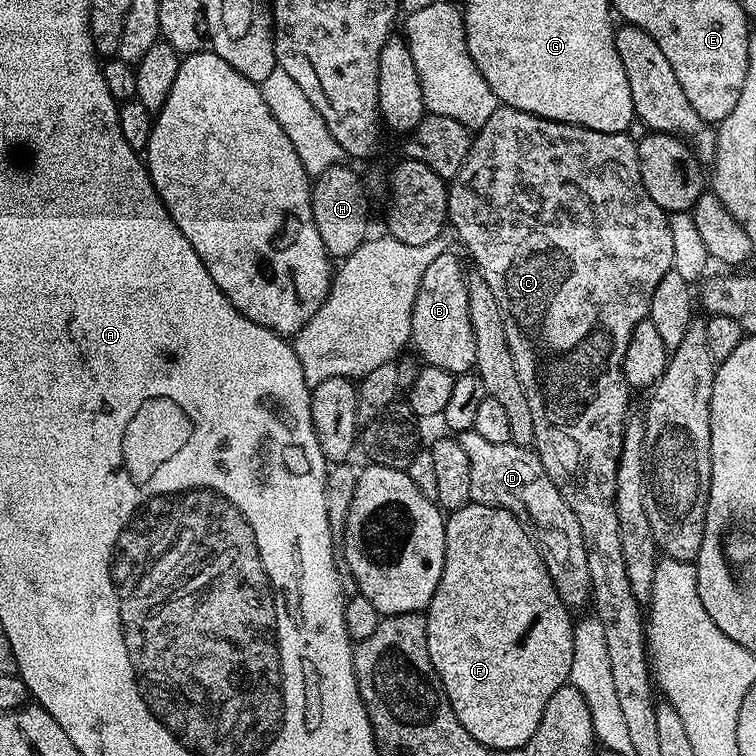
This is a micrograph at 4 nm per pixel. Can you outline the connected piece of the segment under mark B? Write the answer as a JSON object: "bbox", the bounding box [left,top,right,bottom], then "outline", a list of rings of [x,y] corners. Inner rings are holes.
{"bbox":[411,251,474,374],"outline":[[[451,251],[439,254],[423,275],[414,300],[411,343],[420,351],[425,365],[433,364],[453,374],[473,371],[474,330],[470,326],[468,281],[460,260]]]}

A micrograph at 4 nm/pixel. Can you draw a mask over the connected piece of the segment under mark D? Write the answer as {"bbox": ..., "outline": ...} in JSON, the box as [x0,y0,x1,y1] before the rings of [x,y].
{"bbox":[458,431,592,610],"outline":[[[474,431],[459,433],[458,439],[462,450],[466,450],[466,458],[470,460],[472,500],[477,504],[506,508],[527,521],[533,529],[536,527],[552,543],[552,556],[557,564],[556,568],[555,564],[549,567],[548,573],[562,602],[572,610],[577,610],[584,603],[587,605],[592,594],[592,583],[582,526],[578,526],[574,510],[566,506],[566,498],[558,494],[558,486],[554,486],[550,474],[546,474],[539,455],[532,448],[519,448],[514,443],[489,442]]]}

